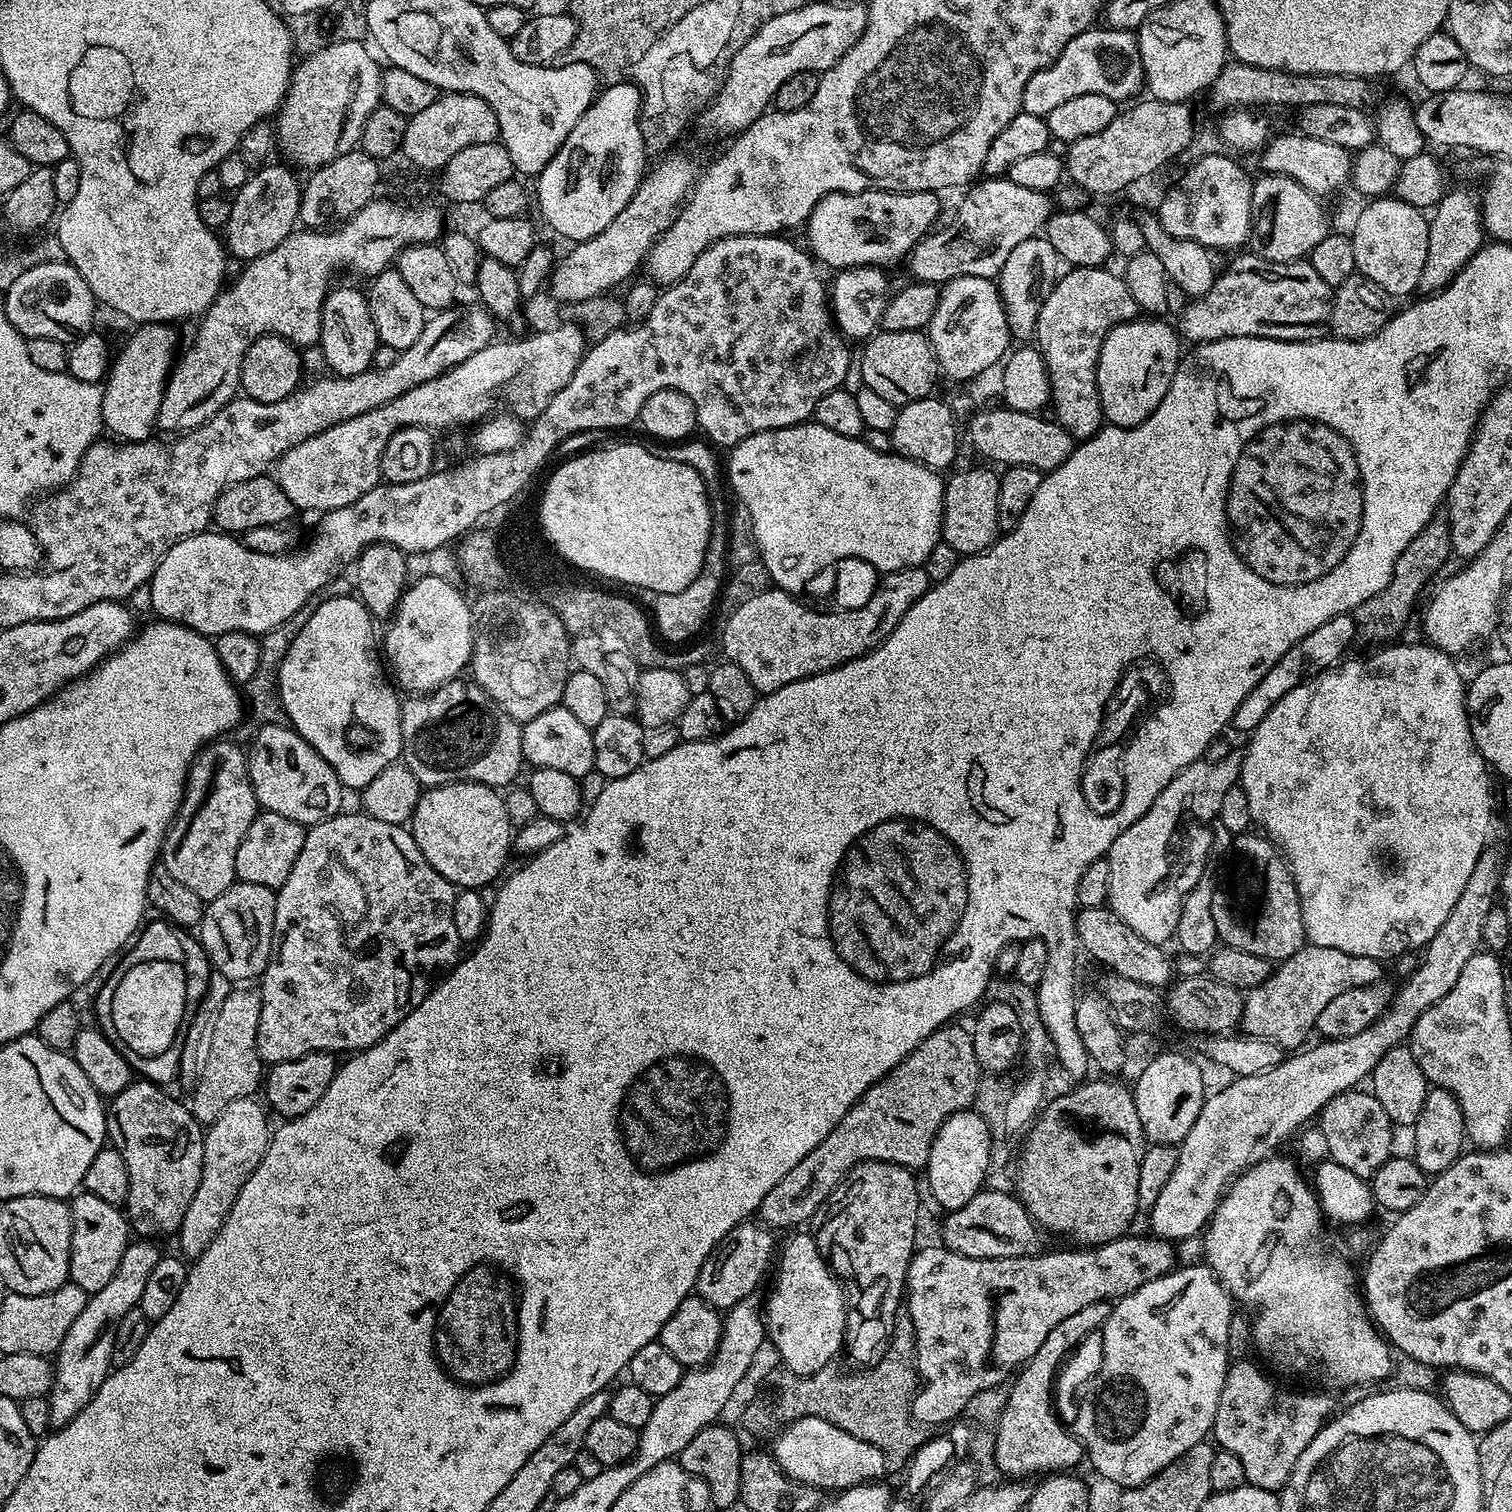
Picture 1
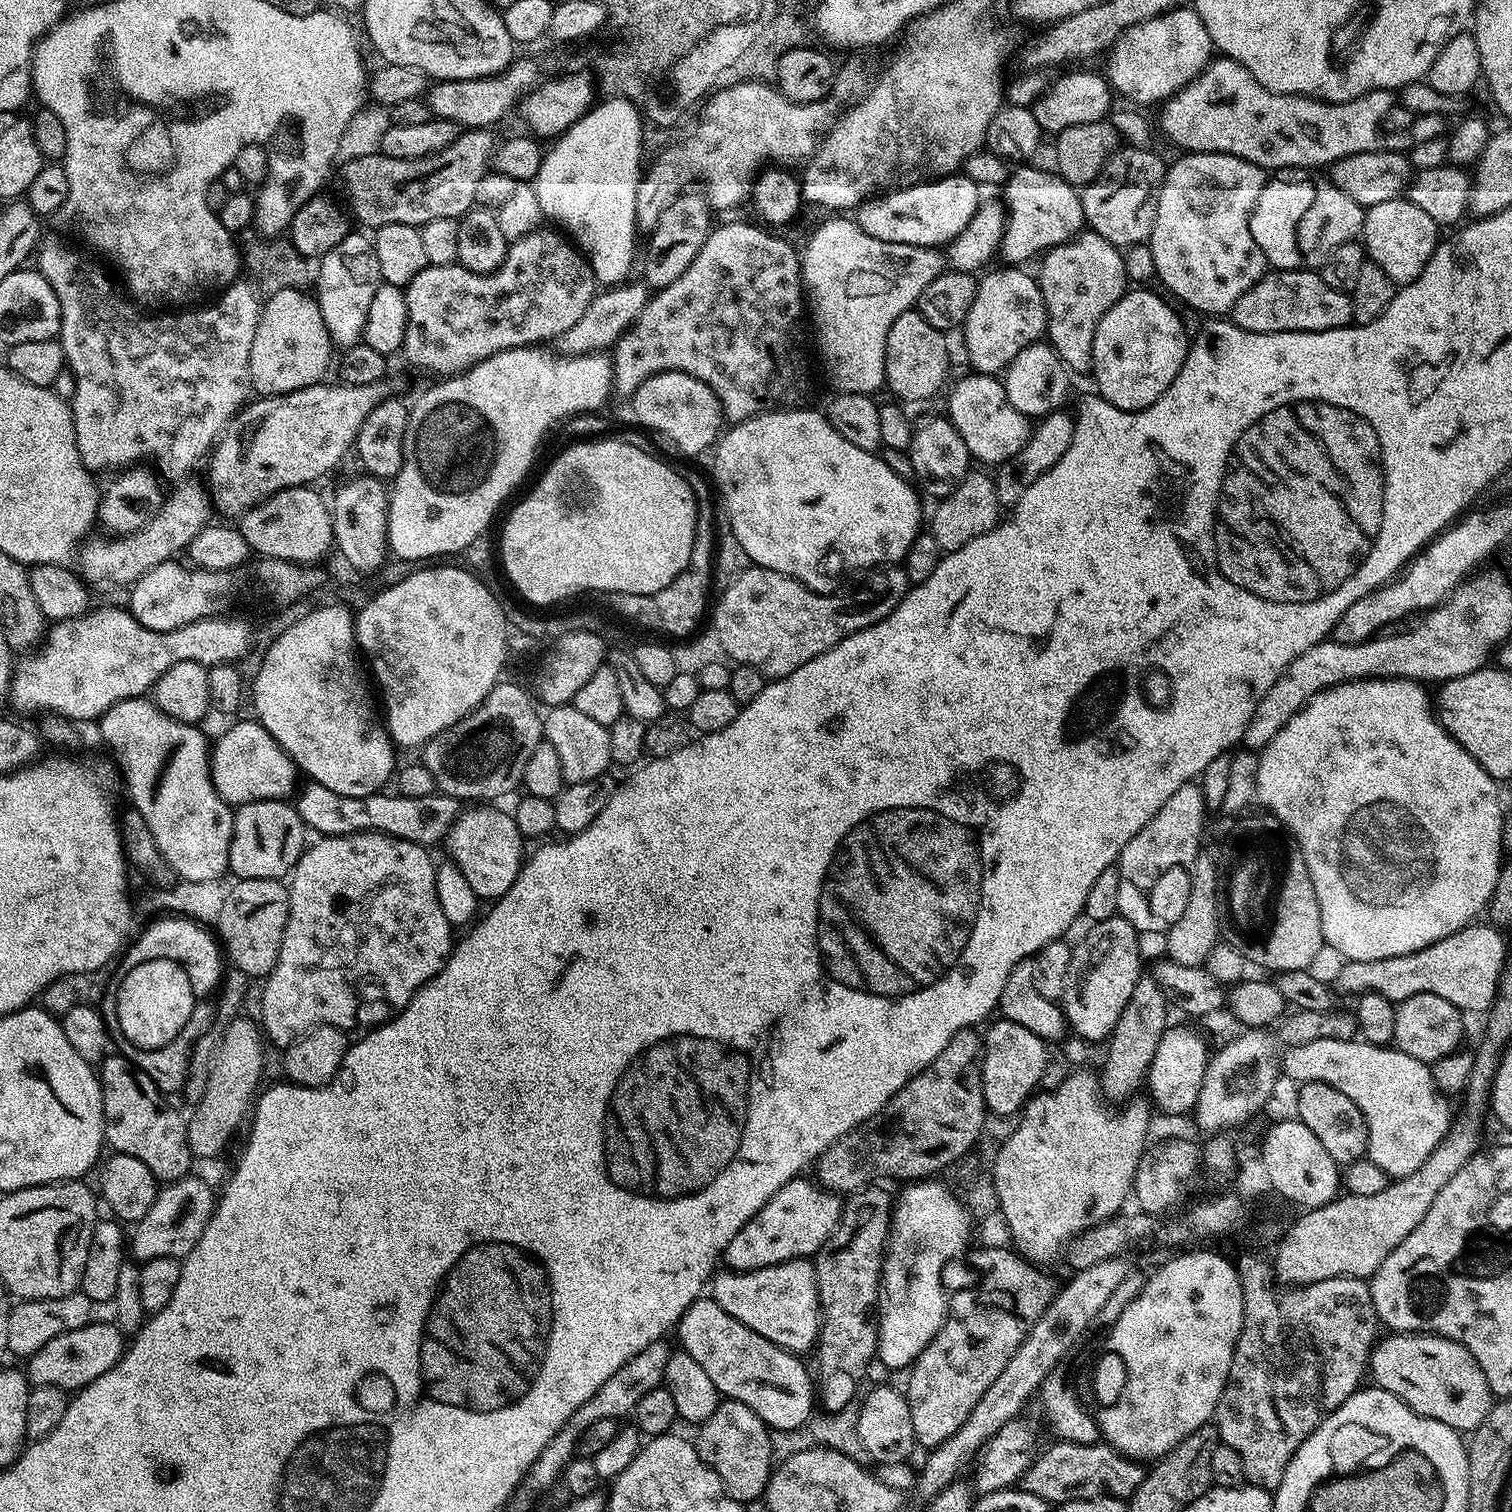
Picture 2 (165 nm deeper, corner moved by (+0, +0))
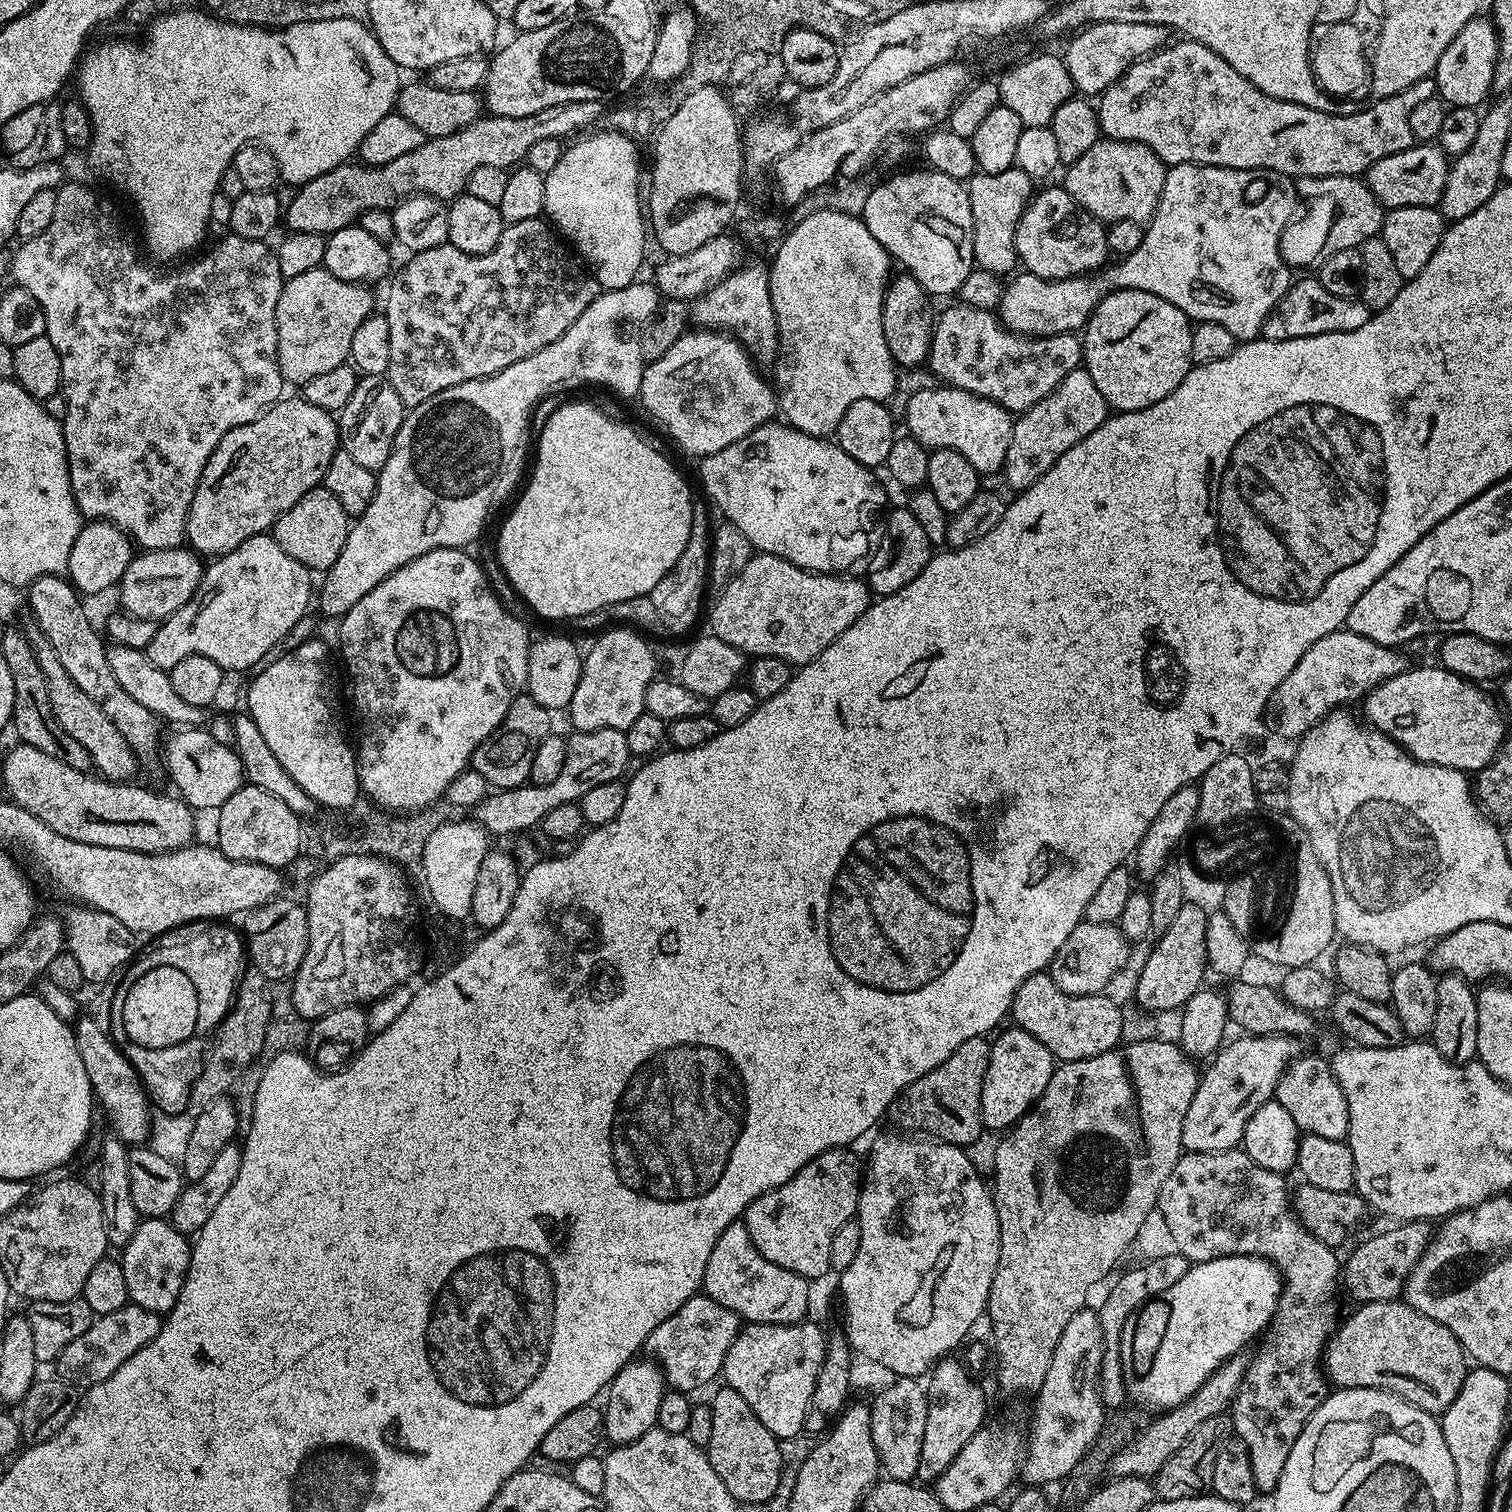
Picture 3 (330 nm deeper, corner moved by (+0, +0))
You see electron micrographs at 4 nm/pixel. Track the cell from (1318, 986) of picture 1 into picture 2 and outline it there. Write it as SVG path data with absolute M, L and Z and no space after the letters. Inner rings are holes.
M1473 922L1467 928L1461 928L1459 932L1417 952L1398 954L1394 958L1341 963L1335 987L1351 994L1382 994L1382 998L1393 1002L1405 1000L1414 994L1438 994L1438 998L1446 998L1446 1002L1459 1008L1461 1013L1487 1013L1495 1002L1499 978L1510 955L1508 944L1504 941L1505 933L1491 923L1480 923Z

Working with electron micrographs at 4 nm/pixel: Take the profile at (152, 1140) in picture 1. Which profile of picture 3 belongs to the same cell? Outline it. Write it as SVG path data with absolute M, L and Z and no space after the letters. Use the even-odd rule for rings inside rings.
M81 1015L75 1021L76 1045L78 1055L82 1058L82 1066L86 1066L86 1074L92 1083L95 1099L104 1107L108 1120L113 1124L115 1135L119 1136L129 1146L140 1146L149 1139L153 1113L150 1109L150 1097L144 1091L144 1081L141 1080L136 1068L126 1059L119 1046L112 1039L110 1032L102 1030L87 1015Z

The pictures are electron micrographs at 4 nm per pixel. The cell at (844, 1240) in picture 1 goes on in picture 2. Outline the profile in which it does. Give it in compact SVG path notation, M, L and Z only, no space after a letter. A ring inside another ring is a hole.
M865 1186L851 1193L843 1201L840 1225L814 1257L820 1295L820 1339L814 1353L820 1363L818 1400L824 1403L825 1413L842 1411L853 1403L860 1388L860 1375L876 1356L878 1320L874 1309L882 1292L893 1207L893 1197L888 1197L880 1186Z

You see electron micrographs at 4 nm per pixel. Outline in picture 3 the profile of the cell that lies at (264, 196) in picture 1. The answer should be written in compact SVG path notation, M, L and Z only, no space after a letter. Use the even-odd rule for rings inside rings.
M187 6L158 15L148 24L146 35L139 42L129 42L124 38L114 40L116 41L113 44L98 45L93 52L85 51L74 76L74 84L76 80L77 86L80 87L78 99L88 112L92 123L92 140L88 143L86 155L94 171L101 172L118 191L128 192L133 206L140 211L140 216L144 219L145 244L158 259L172 260L168 262L179 261L201 247L199 244L203 242L208 228L210 229L210 198L214 198L220 187L222 174L227 168L231 168L234 154L238 154L241 144L257 143L270 150L274 158L280 161L280 179L285 185L306 184L319 175L334 170L340 164L349 163L359 153L360 143L366 138L366 134L370 134L370 130L374 130L374 126L378 126L378 122L382 122L382 118L386 118L386 114L395 109L396 99L402 87L400 65L392 61L386 50L382 50L378 38L367 23L352 21L350 18L310 20L281 27L279 30L265 30L253 24L225 23L216 15L201 14L195 7ZM124 52L156 52L156 60L140 60L140 68L132 68L132 108L124 108ZM148 68L156 68L156 76L148 76ZM164 84L172 84L172 100L164 100Z

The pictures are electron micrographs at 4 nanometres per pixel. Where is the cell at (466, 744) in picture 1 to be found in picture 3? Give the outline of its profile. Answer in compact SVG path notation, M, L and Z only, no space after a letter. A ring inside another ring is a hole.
M517 696L510 710L506 710L506 718L500 725L474 750L470 761L471 771L482 774L489 786L496 790L518 788L529 783L530 765L534 762L534 753L542 746L542 738L553 735L553 713L544 709L531 696Z

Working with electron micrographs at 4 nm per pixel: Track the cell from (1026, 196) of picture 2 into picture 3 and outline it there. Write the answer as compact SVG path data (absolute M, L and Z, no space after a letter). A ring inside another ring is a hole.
M1013 166L1010 170L1002 170L1002 174L986 174L977 171L966 182L968 197L970 198L970 214L974 226L974 264L975 267L993 272L994 275L1003 277L1004 272L1011 273L1012 267L1017 267L1016 259L1016 227L1020 221L1021 214L1026 210L1029 200L1034 195L1034 181L1021 170Z

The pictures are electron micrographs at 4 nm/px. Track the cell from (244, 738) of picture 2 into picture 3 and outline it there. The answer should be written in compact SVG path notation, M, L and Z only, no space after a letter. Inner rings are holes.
M188 726L183 730L176 730L172 737L167 737L162 748L162 760L168 763L168 776L176 783L175 791L179 799L189 808L212 808L218 810L238 789L244 787L244 763L240 760L240 753L231 744L218 742L203 727Z

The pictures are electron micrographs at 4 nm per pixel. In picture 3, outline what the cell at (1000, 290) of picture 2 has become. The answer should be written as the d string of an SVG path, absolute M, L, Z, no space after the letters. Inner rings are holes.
M1173 164L1168 168L1162 198L1156 213L1147 221L1142 246L1138 246L1138 250L1116 262L1120 264L1109 263L1092 275L1071 276L1065 280L1047 280L1026 271L1021 271L1020 276L1013 275L1013 280L1009 279L1004 285L998 309L1000 320L1011 332L1023 336L1076 334L1092 317L1101 298L1111 292L1133 288L1166 298L1166 302L1178 306L1178 310L1185 312L1193 322L1226 326L1237 341L1255 340L1263 333L1266 318L1274 306L1278 306L1294 279L1294 273L1288 269L1289 261L1282 251L1284 227L1292 223L1298 212L1296 188L1292 184L1295 183L1281 172L1265 172L1262 168L1238 170L1209 164ZM1262 178L1268 192L1262 193L1260 200L1251 204L1248 191Z

